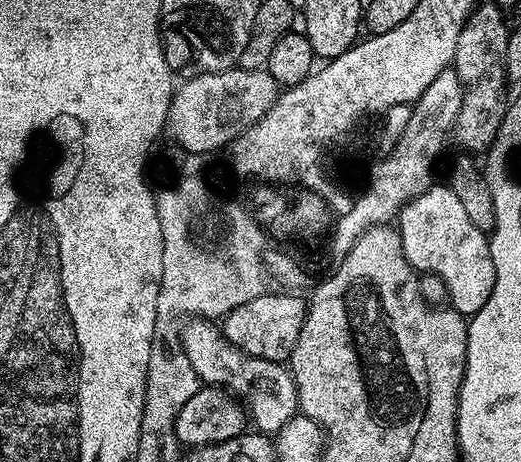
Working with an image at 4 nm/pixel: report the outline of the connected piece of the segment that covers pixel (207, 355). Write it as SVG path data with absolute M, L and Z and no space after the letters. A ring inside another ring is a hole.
M200 317L189 321L189 324L181 331L179 347L185 352L187 361L191 361L191 367L195 369L197 378L201 380L202 384L222 388L244 400L247 404L248 418L251 420L252 426L253 423L257 426L254 428L258 432L275 433L279 429L283 429L283 425L287 425L287 421L291 421L293 415L298 414L297 386L288 366L272 363L259 357L251 357L247 353L243 353L238 347L232 347L227 341L224 330L216 322Z

